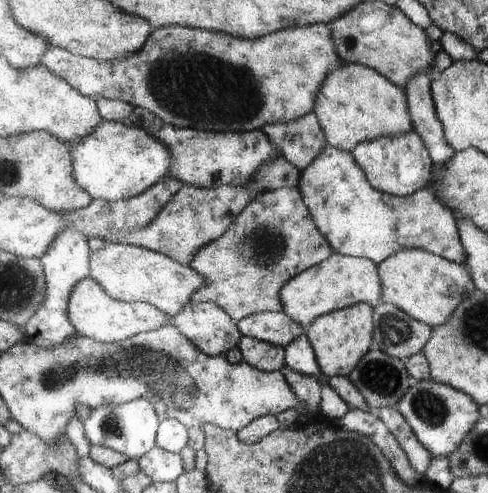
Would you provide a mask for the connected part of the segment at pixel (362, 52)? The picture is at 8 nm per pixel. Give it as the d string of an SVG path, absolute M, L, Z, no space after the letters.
M359 1L350 12L329 25L333 29L334 44L340 50L337 55L344 63L366 65L402 89L406 89L415 75L434 68L435 54L425 29L415 25L397 5Z

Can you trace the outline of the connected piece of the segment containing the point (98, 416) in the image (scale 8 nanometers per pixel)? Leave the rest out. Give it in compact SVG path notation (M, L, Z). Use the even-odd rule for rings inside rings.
M142 398L128 404L106 406L93 411L85 421L88 438L93 445L106 446L126 454L132 460L141 461L153 448L158 447L158 433L161 420L154 402Z

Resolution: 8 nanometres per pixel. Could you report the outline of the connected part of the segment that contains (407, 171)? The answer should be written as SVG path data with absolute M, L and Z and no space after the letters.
M415 129L402 134L402 136L382 136L376 140L367 141L357 145L351 151L354 160L365 172L365 178L375 189L394 196L410 196L413 192L429 184L433 170L433 160Z

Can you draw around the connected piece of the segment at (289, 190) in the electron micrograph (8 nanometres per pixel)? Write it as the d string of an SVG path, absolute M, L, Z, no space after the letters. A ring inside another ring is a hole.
M286 186L258 193L254 200L238 214L233 226L230 226L230 230L224 236L210 242L194 256L190 266L204 276L206 284L198 292L194 292L190 303L196 306L205 302L221 304L235 321L261 312L280 312L284 307L281 301L281 289L285 284L309 267L324 262L333 253L329 241L317 228L301 189Z

